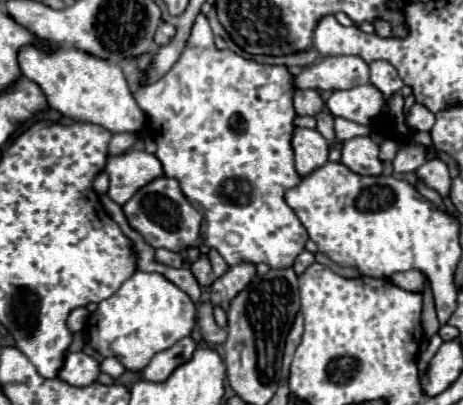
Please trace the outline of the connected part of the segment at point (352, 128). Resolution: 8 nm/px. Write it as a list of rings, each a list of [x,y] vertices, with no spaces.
[[[335,118],[335,134],[341,142],[349,140],[349,138],[355,138],[355,136],[367,136],[369,132],[371,132],[369,126],[361,126],[361,124],[349,122],[345,118]]]

